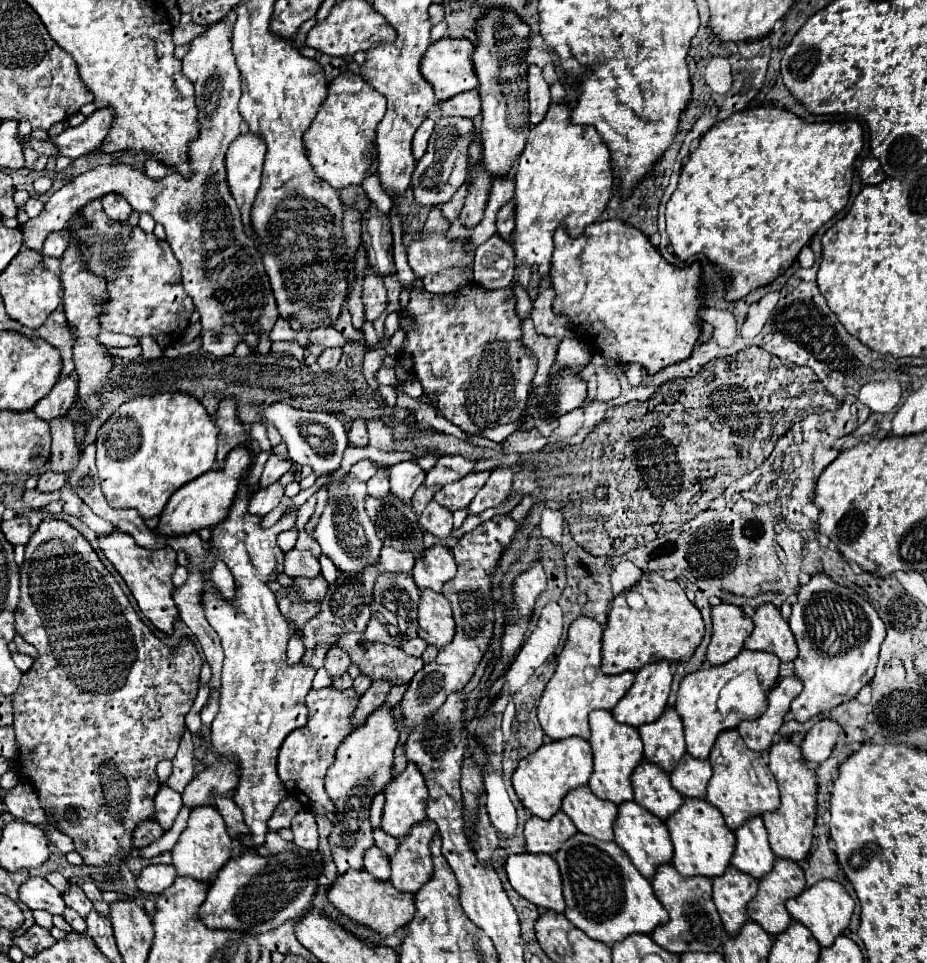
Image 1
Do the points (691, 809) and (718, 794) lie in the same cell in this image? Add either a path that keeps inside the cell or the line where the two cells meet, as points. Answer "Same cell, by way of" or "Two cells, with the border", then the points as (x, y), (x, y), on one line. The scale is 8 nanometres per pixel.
Two cells, with the border (706, 799), (711, 805), (719, 808), (719, 811), (721, 811), (725, 818), (727, 827), (735, 832)

